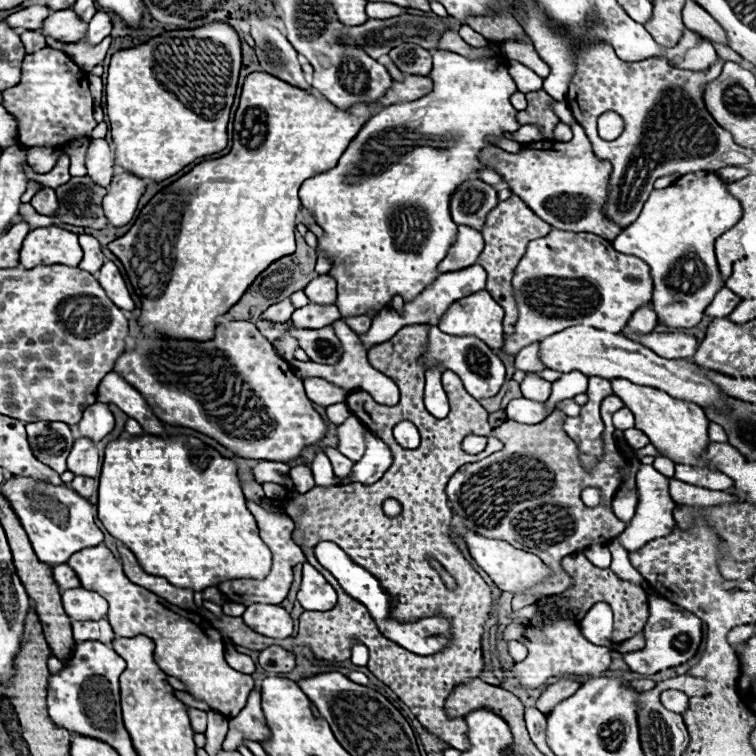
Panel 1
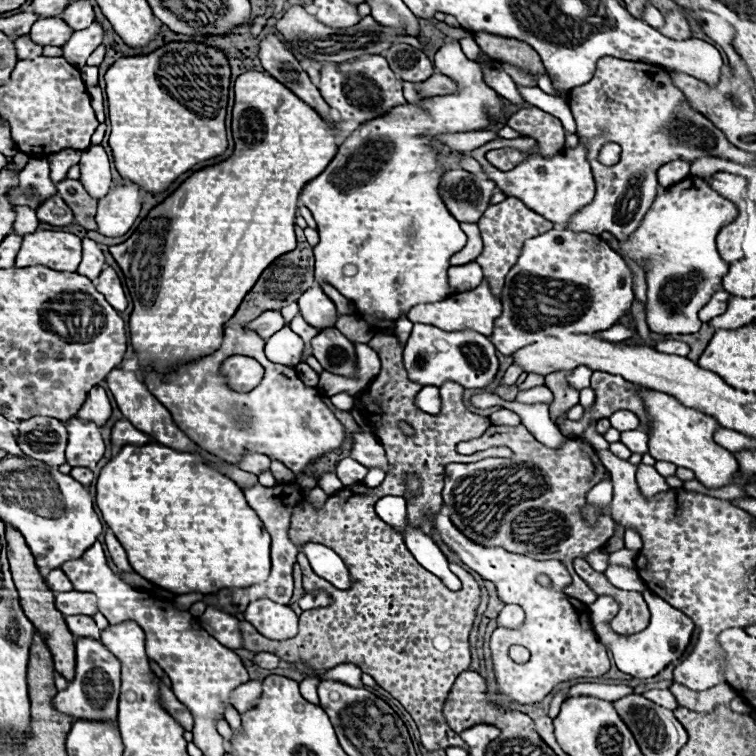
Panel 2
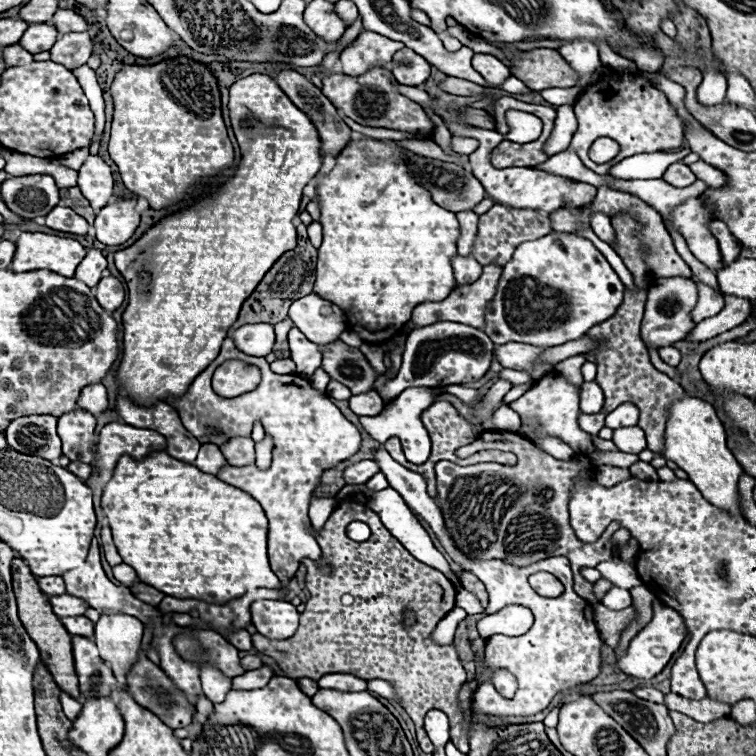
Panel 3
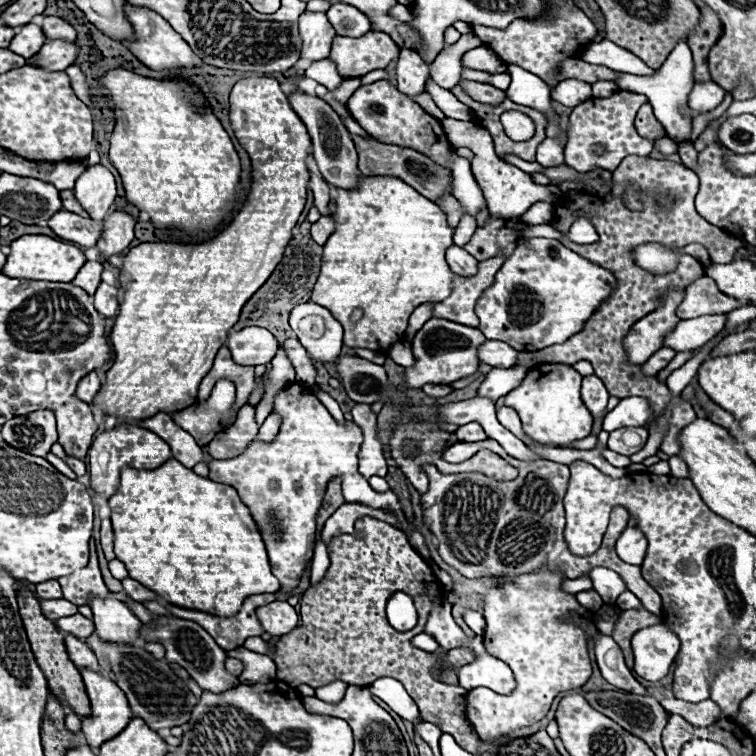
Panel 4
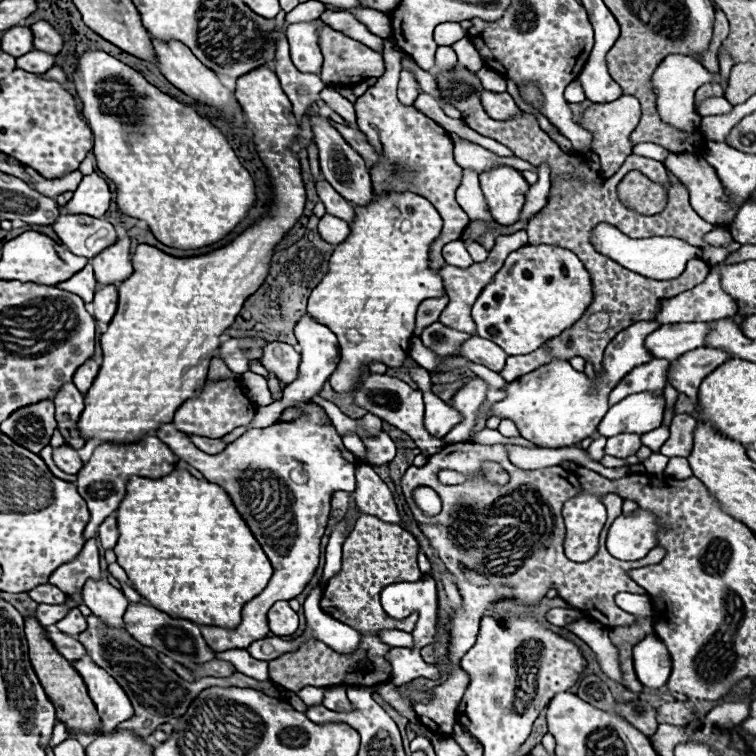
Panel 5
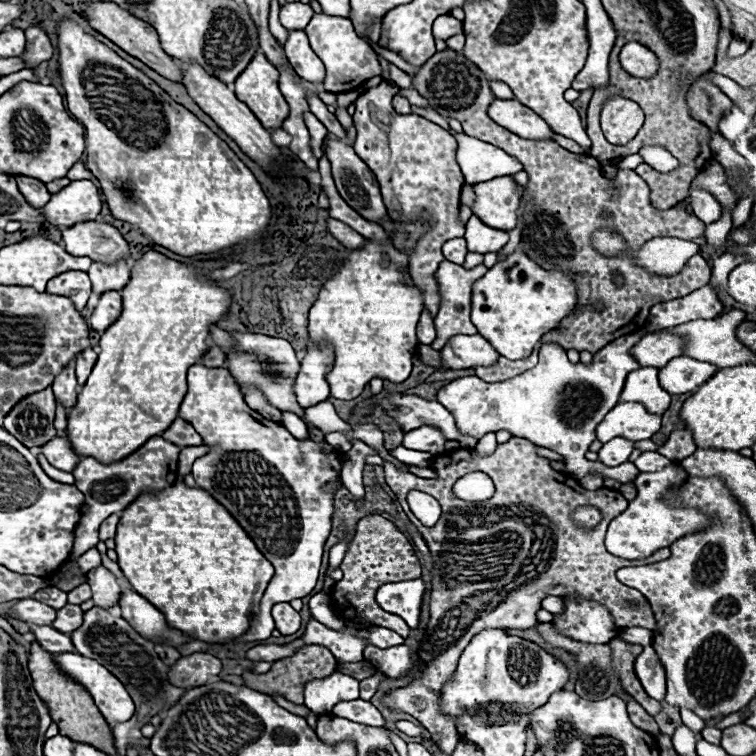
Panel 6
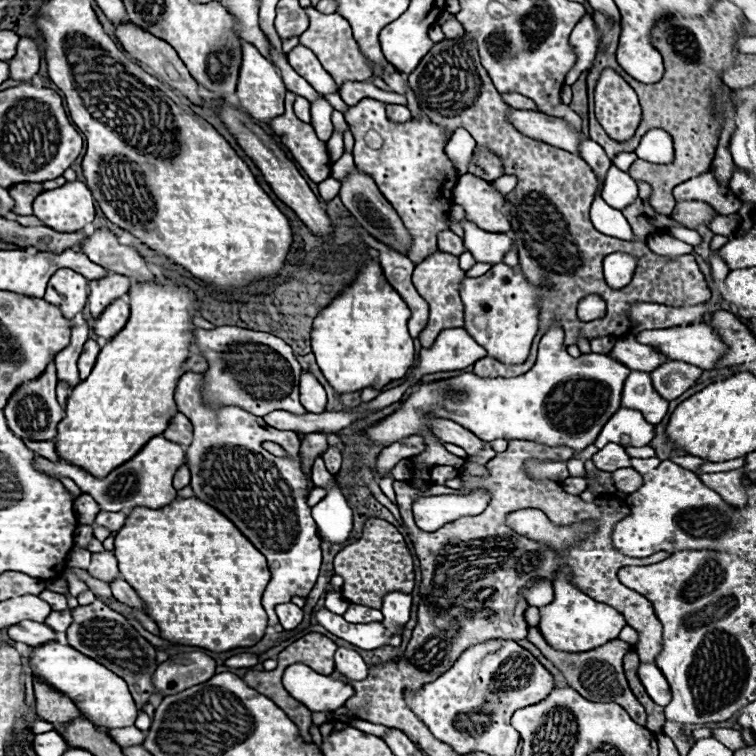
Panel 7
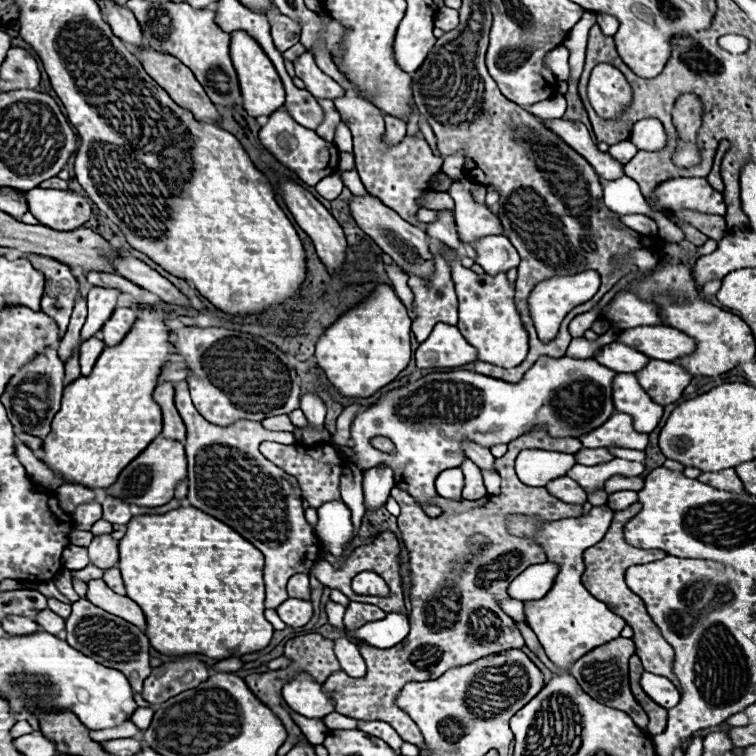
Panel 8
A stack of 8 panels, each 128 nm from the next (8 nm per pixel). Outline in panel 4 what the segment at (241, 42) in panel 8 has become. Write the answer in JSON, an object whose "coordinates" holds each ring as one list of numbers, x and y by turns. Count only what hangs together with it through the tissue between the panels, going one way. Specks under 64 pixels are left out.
{"coordinates":[[244,78,238,80,230,92,230,126,236,134,236,138,240,140,240,144,244,146,244,150,250,154,252,160,252,182,250,182,250,190,246,192,246,200,242,202,240,210,236,214,232,214,232,220,212,238,204,240,204,242,196,242,196,244,186,244,180,240,160,240,160,242,144,242,136,248,130,248,130,252,122,258,122,270,120,270,120,288,122,288,122,296,124,302,120,305,120,314,114,322,114,328,110,332,110,342,112,342,113,361,112,368,106,372,106,386,98,392,96,396,96,406,102,406,106,416,120,416,122,422,134,424,140,420,146,420,158,412,178,412,184,410,188,406,192,406,196,402,196,394,198,394,198,386,200,380,208,374,208,370,214,364,216,352,220,350,220,346,226,344,228,338,228,330,236,324,238,314,242,310,242,306,250,300,250,296,260,288,260,284,264,284,264,280,268,280,268,276,274,272,276,264,280,264,282,256,284,256,284,248,288,246,288,242,292,240,292,228,298,224,298,218,304,210,306,204,306,184,310,180,308,174,308,148,310,148,310,134,304,126,304,122,298,118,298,114,292,110,288,98,284,96,284,92,280,90,280,84,276,78]]}

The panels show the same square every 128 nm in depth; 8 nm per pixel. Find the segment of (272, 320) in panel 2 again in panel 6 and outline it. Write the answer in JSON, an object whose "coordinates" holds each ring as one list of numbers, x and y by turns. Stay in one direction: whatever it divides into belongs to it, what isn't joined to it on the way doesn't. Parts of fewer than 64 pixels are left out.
{"coordinates":[[220,346,210,348,210,350,202,356,200,364,208,366,208,368,224,368,224,364,226,364,226,352,224,352,224,348,220,348]]}

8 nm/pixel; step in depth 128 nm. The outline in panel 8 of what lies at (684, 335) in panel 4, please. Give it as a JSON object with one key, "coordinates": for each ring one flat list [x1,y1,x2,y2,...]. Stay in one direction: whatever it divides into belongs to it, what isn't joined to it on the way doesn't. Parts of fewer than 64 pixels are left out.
{"coordinates":[[620,342,606,344,596,354,596,360,616,372,638,372,640,368,644,368,644,364,648,364,648,356]]}

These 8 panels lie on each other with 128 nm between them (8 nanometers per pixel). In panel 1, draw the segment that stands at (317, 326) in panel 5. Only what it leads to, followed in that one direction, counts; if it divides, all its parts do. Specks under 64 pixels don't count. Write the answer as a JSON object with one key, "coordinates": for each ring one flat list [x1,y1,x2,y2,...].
{"coordinates":[[320,274,304,288,310,302,316,304,334,304,336,302,336,280,330,274]]}

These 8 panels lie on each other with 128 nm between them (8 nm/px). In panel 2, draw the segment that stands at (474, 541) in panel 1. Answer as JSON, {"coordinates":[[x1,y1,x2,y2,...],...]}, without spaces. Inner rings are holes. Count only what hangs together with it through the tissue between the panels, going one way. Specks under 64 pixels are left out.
{"coordinates":[[434,516,436,530,440,532,442,540,462,558,462,562,478,572,484,580,496,584,498,596,506,604,518,604,526,610,526,620,519,630,498,628,490,638,492,662,496,670,498,694,508,696,520,704,540,702,558,682,572,680,572,678,596,678,604,676,610,670,608,650,594,638,588,606,578,602,574,606,572,598,562,592,564,586,570,584,570,574,558,560,534,560,522,554,506,552,504,548,496,546,480,546,468,540,448,516],[546,574,550,578,550,586,538,584,538,576],[512,644,526,646,530,650,530,660,524,664,516,664,508,656,508,648]]}

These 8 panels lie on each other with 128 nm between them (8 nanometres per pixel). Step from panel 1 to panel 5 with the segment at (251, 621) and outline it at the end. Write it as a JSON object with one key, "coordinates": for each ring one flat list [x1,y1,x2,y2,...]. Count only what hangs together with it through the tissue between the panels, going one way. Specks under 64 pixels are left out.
{"coordinates":[[280,600,268,610,268,626,274,636,290,636,298,628,298,614,288,606,286,600]]}

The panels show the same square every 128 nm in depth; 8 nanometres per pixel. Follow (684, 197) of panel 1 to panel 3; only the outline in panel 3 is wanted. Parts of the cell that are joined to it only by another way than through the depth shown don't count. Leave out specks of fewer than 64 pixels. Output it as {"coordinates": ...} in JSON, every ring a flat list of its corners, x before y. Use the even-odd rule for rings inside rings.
{"coordinates":[[702,196,688,198,686,202,674,206,672,220,674,230,682,234,696,260,700,260,712,272,716,272,716,268,724,268,716,238,708,232,708,224,714,220,714,216,708,212,708,204,704,204],[672,276,668,280,654,280,652,288,648,288,648,300,644,310,644,320,640,328,640,336,646,344,652,344,656,348,670,346,678,340,684,340,688,332,692,332,692,306,696,306,696,280,698,278,684,278,684,276]]}

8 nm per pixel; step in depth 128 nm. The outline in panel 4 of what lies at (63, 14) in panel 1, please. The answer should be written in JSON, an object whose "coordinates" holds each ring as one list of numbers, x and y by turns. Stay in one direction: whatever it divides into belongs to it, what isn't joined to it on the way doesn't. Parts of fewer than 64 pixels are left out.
{"coordinates":[[26,24,18,30,18,34,12,38,12,44,10,44,10,50,24,56,24,58,30,58,34,56,42,46,46,44,46,36,42,32,42,28,38,24]]}

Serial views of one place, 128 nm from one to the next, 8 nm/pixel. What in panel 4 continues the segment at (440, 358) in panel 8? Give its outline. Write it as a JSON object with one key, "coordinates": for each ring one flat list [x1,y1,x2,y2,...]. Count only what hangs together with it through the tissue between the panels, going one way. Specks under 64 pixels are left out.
{"coordinates":[[486,340,480,348,480,360,490,364,490,366,496,366,496,368,510,368,516,364,518,360,518,350,514,350,512,346,500,342,500,340]]}

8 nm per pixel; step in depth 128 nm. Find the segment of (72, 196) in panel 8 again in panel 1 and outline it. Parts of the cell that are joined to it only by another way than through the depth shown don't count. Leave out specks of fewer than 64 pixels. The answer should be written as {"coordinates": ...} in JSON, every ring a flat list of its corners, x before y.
{"coordinates":[[104,138,90,140,90,148,86,152,88,176,100,186,108,186,114,176,114,166,116,166,116,158,112,146]]}

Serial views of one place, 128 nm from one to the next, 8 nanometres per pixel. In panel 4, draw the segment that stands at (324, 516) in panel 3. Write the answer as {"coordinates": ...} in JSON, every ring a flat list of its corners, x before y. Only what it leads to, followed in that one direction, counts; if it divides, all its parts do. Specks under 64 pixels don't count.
{"coordinates":[[317,532,317,538,315,541,314,558,312,558,312,584,318,584,318,580,322,580,326,568,330,566,330,558,328,558,328,550,326,550,326,544,324,540,319,537]]}

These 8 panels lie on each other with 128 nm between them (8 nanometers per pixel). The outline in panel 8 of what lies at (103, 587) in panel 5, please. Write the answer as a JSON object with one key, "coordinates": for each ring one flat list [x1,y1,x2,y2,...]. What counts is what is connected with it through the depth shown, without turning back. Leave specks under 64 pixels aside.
{"coordinates":[[110,534,94,536,92,544,88,546,88,552,90,552,90,562,102,570,114,568,118,564,118,542,112,540]]}

